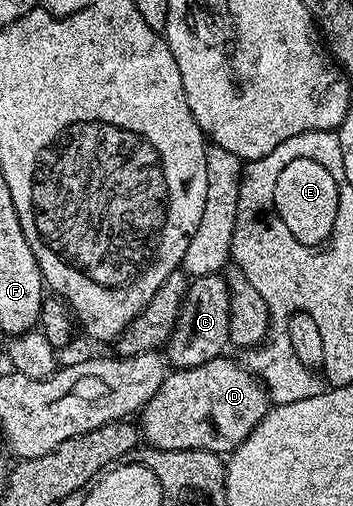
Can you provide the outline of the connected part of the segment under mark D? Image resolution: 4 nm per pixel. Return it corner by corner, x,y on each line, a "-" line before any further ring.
223,355
212,359
208,363
200,363
200,367
188,367
187,369
174,369
167,372
164,383
160,383
160,391
156,391
156,395
152,395
152,399
147,401
140,410
140,437
143,442
151,449
203,449
209,453
217,453
219,455
229,455
234,452
236,447
240,447
240,443
244,443
244,439
248,439
250,432
258,426
264,419
266,410
271,408
272,401
266,398
268,393
267,386
263,385
245,364
229,361
229,356

